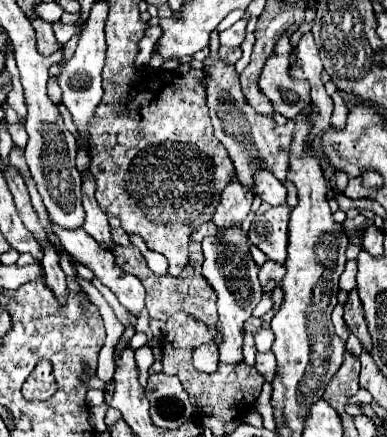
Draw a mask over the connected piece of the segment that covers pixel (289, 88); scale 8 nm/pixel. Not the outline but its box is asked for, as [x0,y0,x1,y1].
[259,25,311,118]

